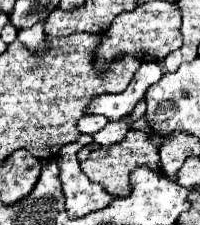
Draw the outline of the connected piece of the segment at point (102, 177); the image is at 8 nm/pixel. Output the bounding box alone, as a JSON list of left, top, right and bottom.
[77,130,161,196]

